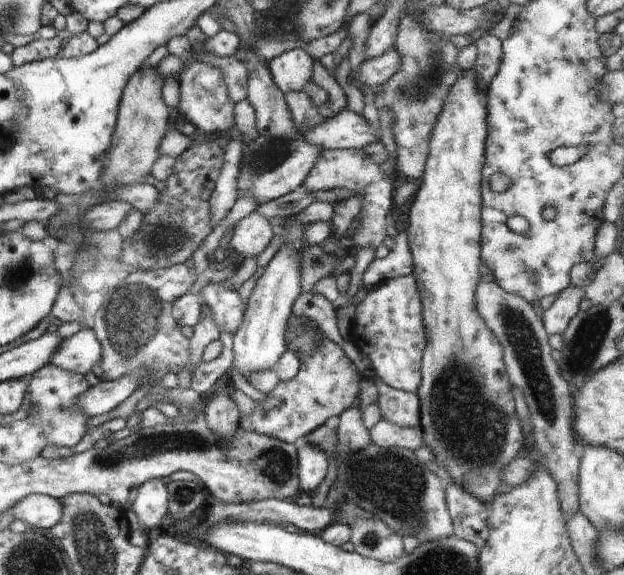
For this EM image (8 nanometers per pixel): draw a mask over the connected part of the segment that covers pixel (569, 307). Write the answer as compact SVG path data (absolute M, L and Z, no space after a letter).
M568 286L563 289L549 309L544 310L544 329L551 336L555 333L561 335L566 331L572 318L579 312L580 302L585 298L585 288L580 286Z

